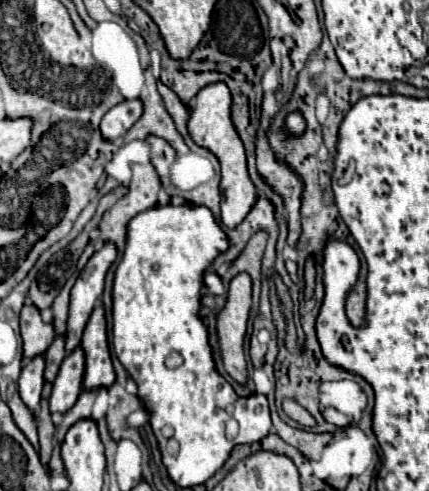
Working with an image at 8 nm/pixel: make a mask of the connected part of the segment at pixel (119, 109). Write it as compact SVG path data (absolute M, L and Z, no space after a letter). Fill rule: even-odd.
M127 100L127 102L119 102L117 106L113 106L101 120L99 130L101 136L107 142L117 142L125 136L125 132L141 118L143 114L143 104L141 100Z

